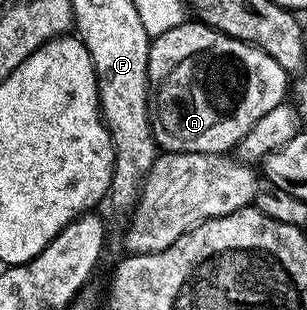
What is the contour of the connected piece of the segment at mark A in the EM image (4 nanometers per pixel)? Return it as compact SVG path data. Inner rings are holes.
M179 24L174 30L166 30L166 34L155 37L151 45L148 83L154 101L152 132L156 136L157 145L165 152L231 153L240 140L246 138L250 126L254 126L262 114L270 114L274 106L285 103L287 96L284 95L287 92L289 95L289 73L284 72L282 66L270 58L270 54L255 48L253 44L222 34L209 24Z

